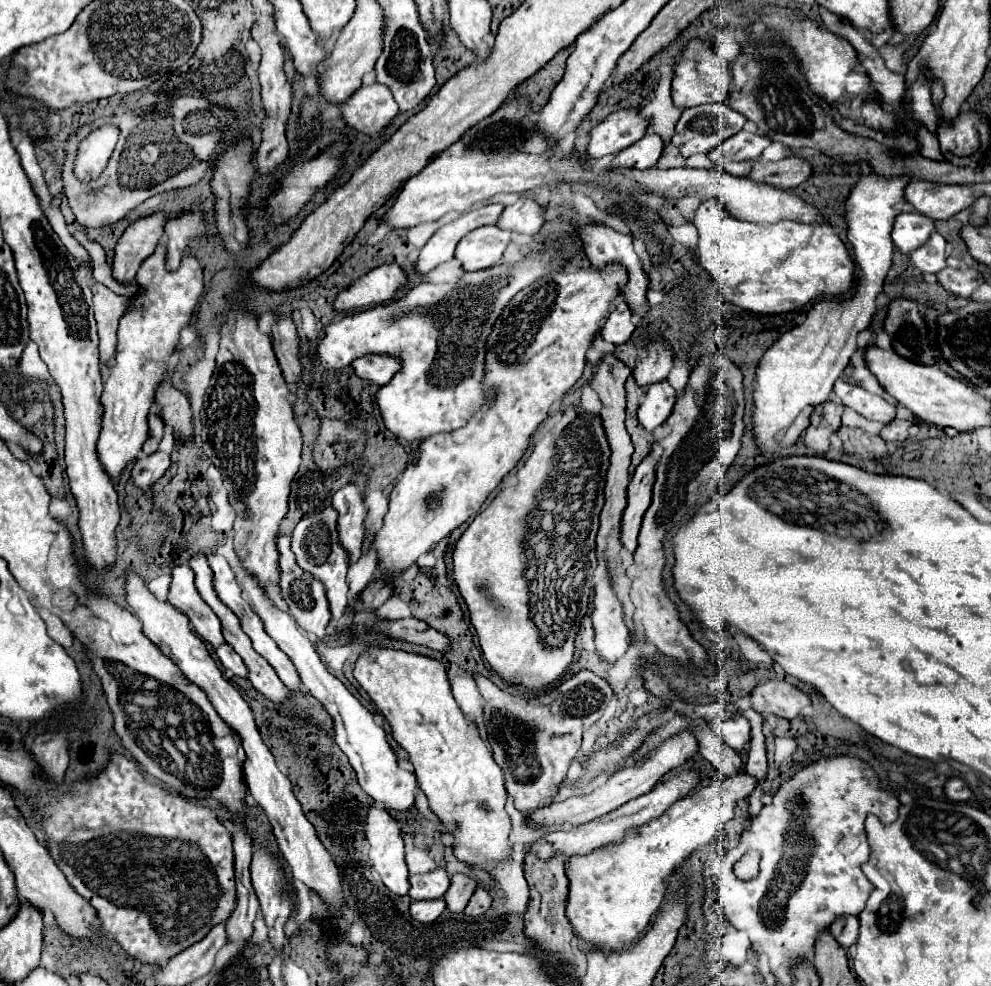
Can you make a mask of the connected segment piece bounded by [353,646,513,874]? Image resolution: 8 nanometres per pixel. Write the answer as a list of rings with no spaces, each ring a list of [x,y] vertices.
[[[369,646],[357,658],[353,676],[389,722],[395,742],[409,752],[419,786],[429,800],[429,808],[443,824],[451,826],[451,832],[455,836],[453,844],[455,856],[491,874],[493,868],[489,866],[489,862],[507,860],[513,848],[509,840],[511,818],[505,812],[507,792],[503,786],[503,772],[495,764],[489,748],[479,736],[479,728],[475,726],[475,722],[471,722],[471,718],[467,718],[459,708],[459,704],[455,702],[447,680],[445,664],[441,660],[415,652],[405,652],[385,646]]]

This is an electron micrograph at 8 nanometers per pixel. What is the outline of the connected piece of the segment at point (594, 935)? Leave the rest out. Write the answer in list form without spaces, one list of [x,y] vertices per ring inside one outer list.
[[[743,774],[725,782],[711,782],[709,786],[691,792],[683,800],[675,802],[661,818],[653,820],[639,828],[635,836],[627,836],[619,844],[605,846],[587,856],[573,856],[567,862],[567,878],[569,878],[569,902],[567,902],[567,918],[575,932],[591,942],[595,948],[603,950],[623,950],[639,940],[639,934],[645,932],[659,910],[665,894],[665,878],[701,844],[709,842],[721,826],[725,826],[733,818],[733,808],[739,798],[747,798],[755,788],[755,778],[751,774]]]

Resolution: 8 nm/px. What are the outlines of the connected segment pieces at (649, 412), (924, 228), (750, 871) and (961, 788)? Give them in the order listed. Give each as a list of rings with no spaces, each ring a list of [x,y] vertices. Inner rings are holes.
[[[667,380],[649,386],[645,402],[639,406],[639,422],[645,430],[653,430],[661,426],[673,412],[673,406],[677,402],[677,392],[671,388]]]
[[[909,212],[909,214],[899,214],[895,218],[893,226],[893,244],[903,252],[909,254],[917,250],[921,244],[925,244],[935,228],[935,222],[919,212]]]
[[[747,852],[745,858],[741,858],[734,866],[734,872],[742,880],[750,880],[758,874],[759,852]]]
[[[953,776],[953,778],[949,778],[947,784],[945,784],[945,794],[947,794],[947,798],[953,800],[953,802],[967,802],[973,792],[969,790],[969,786],[967,786],[959,776]]]

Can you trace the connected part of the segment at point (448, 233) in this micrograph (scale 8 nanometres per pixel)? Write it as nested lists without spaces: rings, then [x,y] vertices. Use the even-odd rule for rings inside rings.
[[[483,204],[471,212],[461,214],[457,220],[441,226],[431,236],[431,240],[425,244],[425,248],[421,250],[419,260],[417,260],[417,272],[427,274],[429,270],[437,268],[439,264],[451,260],[459,240],[479,226],[497,224],[503,208],[505,208],[505,204]]]

